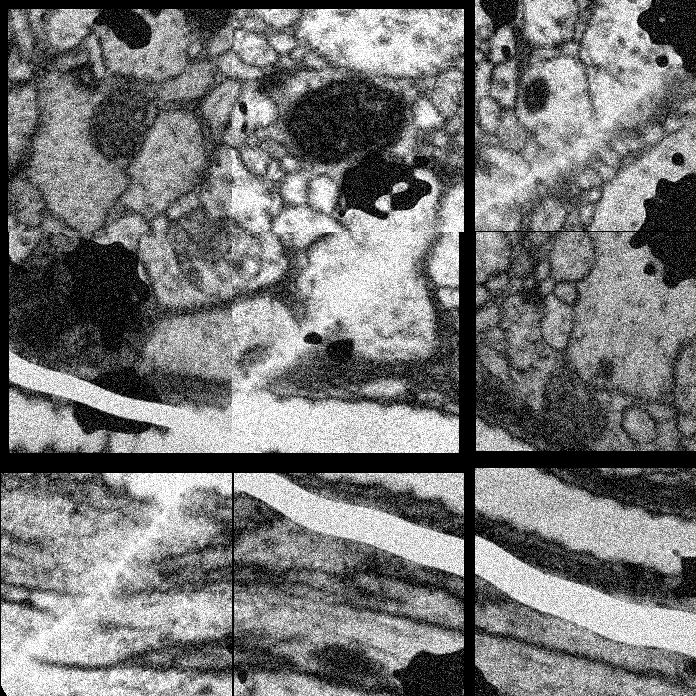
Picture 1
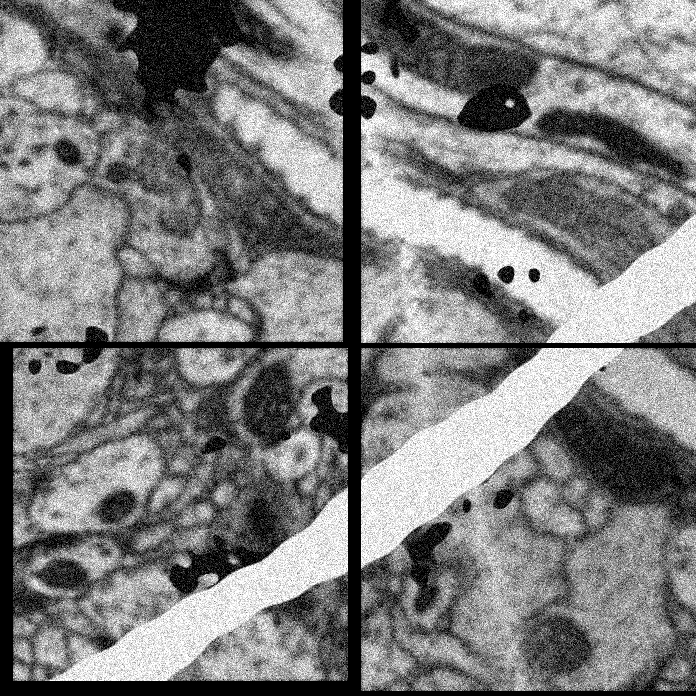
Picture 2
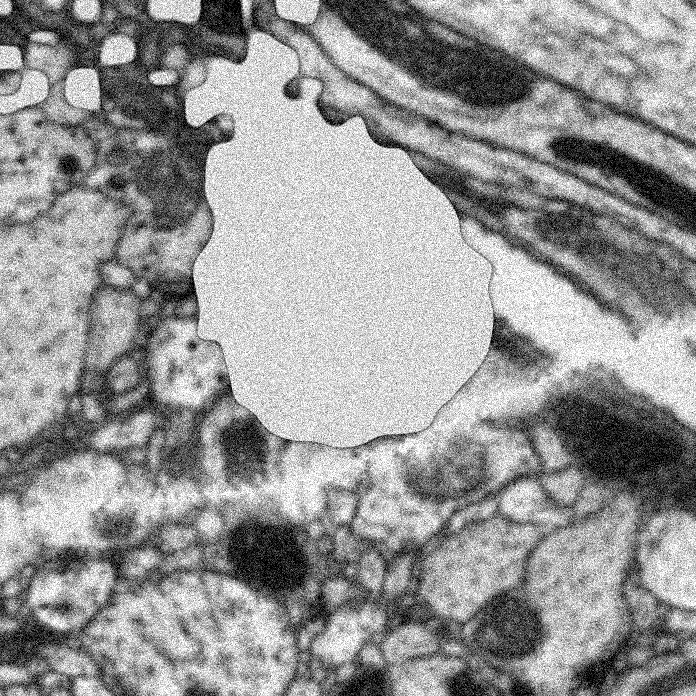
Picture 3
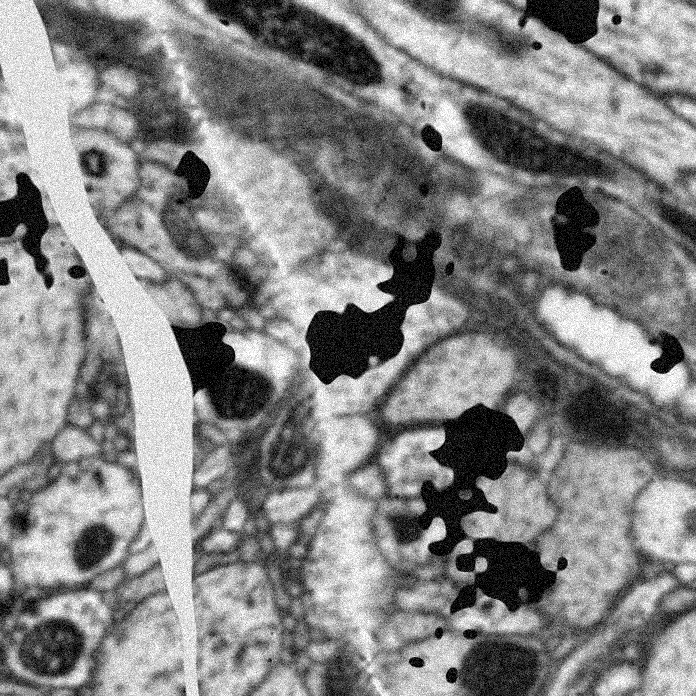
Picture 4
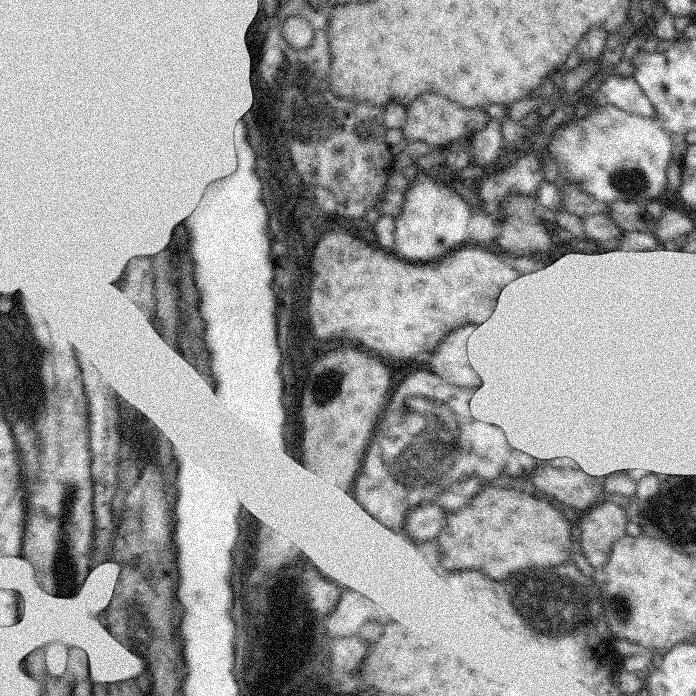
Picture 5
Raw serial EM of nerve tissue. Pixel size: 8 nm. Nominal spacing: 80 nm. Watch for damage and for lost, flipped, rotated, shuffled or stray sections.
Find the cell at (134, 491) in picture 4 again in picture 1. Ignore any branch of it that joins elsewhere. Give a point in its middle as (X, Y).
(551, 99)

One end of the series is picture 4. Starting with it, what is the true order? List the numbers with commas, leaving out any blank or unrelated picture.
4, 2, 3, 5, 1

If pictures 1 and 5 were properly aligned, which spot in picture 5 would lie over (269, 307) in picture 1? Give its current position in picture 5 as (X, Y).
(375, 379)

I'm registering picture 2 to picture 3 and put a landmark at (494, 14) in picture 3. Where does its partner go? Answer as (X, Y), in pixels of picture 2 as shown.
(509, 6)

